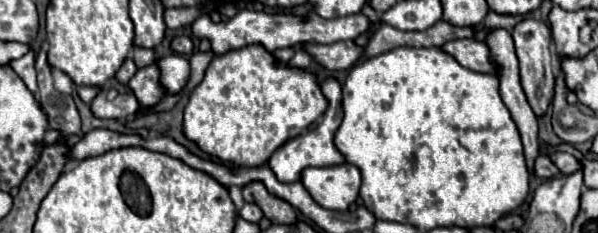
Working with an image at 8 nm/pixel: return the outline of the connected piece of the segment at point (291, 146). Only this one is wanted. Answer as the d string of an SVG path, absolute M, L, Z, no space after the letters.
M326 78L320 84L326 100L328 100L328 110L322 116L322 122L316 126L316 130L300 134L294 140L288 140L282 148L278 148L268 166L272 168L272 172L276 174L276 178L280 182L298 182L300 180L300 172L308 166L336 166L344 162L344 156L338 152L338 148L334 146L334 132L338 130L340 122L342 122L342 104L340 104L340 84L336 78Z

